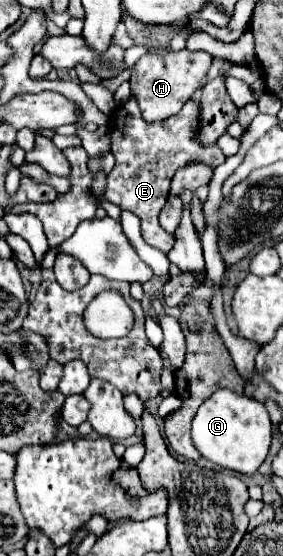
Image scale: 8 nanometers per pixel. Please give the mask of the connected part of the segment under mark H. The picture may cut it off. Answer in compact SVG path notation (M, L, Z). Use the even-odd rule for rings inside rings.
M181 49L167 55L143 55L131 69L131 89L139 101L145 121L161 121L169 115L181 111L181 107L191 99L195 89L201 85L201 79L207 75L213 63L213 55L207 51L189 51Z

